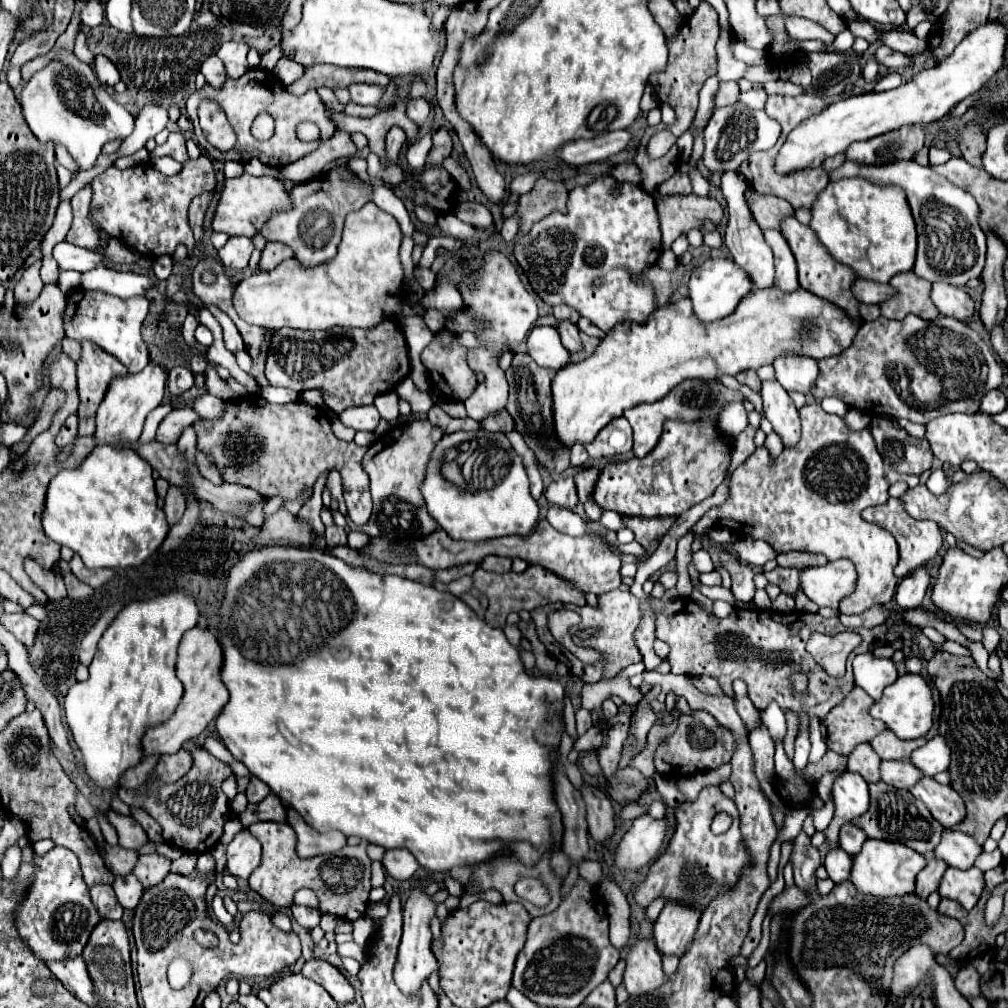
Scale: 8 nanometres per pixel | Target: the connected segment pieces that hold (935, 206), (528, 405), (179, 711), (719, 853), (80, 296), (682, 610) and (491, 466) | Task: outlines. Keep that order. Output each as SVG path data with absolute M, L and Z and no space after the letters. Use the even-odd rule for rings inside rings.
M914 160L892 162L888 166L858 166L854 162L844 162L834 170L834 174L838 180L844 176L864 176L874 184L896 184L906 190L918 230L918 256L914 272L920 278L928 282L964 286L968 280L980 276L986 256L986 234L978 222L980 208L970 192L954 186L932 168L924 168Z
M518 352L514 354L512 366L506 370L506 378L510 384L510 398L506 404L506 410L510 412L510 416L516 422L516 430L524 436L528 448L532 448L532 452L536 454L538 464L546 466L552 472L564 472L570 466L570 450L564 448L556 436L554 436L554 424L552 424L552 392L550 392L550 384L554 378L554 370L550 368L542 368L536 366L536 362L526 354L526 352Z
M194 626L192 630L188 630L180 640L178 664L176 664L178 680L184 684L182 702L178 704L174 716L168 722L154 726L146 732L144 756L176 754L176 750L180 750L186 740L194 740L206 730L206 726L220 714L220 710L228 702L228 688L220 678L220 670L222 670L222 648L218 638L208 628Z
M706 786L694 802L682 802L676 806L676 832L666 852L650 866L646 880L638 884L636 902L640 906L648 906L654 898L664 896L666 900L706 908L718 894L738 882L744 866L748 866L748 850L744 850L744 844L740 842L740 818L736 814L736 806L720 792L718 786ZM718 812L730 814L734 822L724 834L714 836L710 824Z
M74 290L66 296L64 310L66 338L72 338L76 342L88 340L100 346L104 352L116 356L128 368L130 374L136 374L150 362L148 348L140 334L142 322L149 311L149 304L144 296L114 298L112 294L104 294L98 290Z
M650 596L648 602L656 618L656 638L670 647L668 662L674 674L704 674L706 662L706 676L716 678L726 696L734 698L732 682L740 678L746 682L748 698L758 710L766 710L766 706L776 700L782 712L794 712L798 720L802 712L806 712L808 718L816 716L818 720L824 720L830 708L840 704L852 690L850 668L844 678L836 680L824 670L820 670L814 658L806 652L806 642L812 630L820 630L824 634L838 634L846 630L838 618L824 618L824 622L816 622L814 614L810 622L804 612L780 614L768 610L764 612L740 608L736 608L728 618L716 618L704 608L700 608L692 598L676 598L670 602L662 602ZM798 666L804 668L804 674L808 674L808 692L804 694L798 694L790 686L790 676L798 670Z
M452 432L444 434L442 440L430 454L426 476L422 480L420 492L424 496L426 508L432 518L452 540L490 540L500 536L528 536L538 520L538 504L530 494L528 476L522 466L522 458L514 452L506 434L502 432Z

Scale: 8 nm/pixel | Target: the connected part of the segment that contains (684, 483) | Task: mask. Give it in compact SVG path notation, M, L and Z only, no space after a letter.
M666 420L664 432L646 458L610 462L602 468L592 500L602 510L612 510L624 516L680 516L690 506L712 496L728 474L732 444L712 420Z

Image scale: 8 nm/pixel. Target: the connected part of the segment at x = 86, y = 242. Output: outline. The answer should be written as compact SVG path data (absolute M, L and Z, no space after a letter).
M86 184L70 202L74 212L74 222L66 240L90 250L100 250L102 238L100 230L90 220L90 202L92 202L92 186Z

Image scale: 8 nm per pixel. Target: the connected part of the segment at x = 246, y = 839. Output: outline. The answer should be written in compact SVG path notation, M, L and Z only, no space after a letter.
M242 828L228 844L226 858L226 870L234 878L248 878L260 864L260 842L250 834L248 828Z

